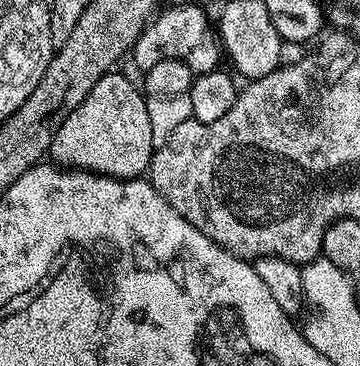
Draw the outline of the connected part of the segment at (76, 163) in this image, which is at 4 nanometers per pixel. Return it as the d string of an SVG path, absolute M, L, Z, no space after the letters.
M120 71L105 74L85 95L85 99L71 112L69 119L57 127L57 135L51 144L50 160L60 167L71 171L84 173L100 173L103 177L117 177L120 179L139 179L151 168L151 155L156 146L153 143L153 126L149 123L147 97L141 92L140 86L135 85Z

